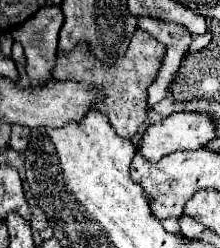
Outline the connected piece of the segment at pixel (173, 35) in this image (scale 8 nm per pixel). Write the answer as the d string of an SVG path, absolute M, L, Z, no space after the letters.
M138 16L138 26L148 30L152 36L156 36L156 40L160 40L166 46L164 64L160 68L156 82L154 82L154 90L148 92L148 108L152 108L156 102L160 102L168 94L168 82L174 78L176 68L182 62L182 56L188 52L190 42L192 42L192 34L188 32L186 26L156 20L150 16Z

